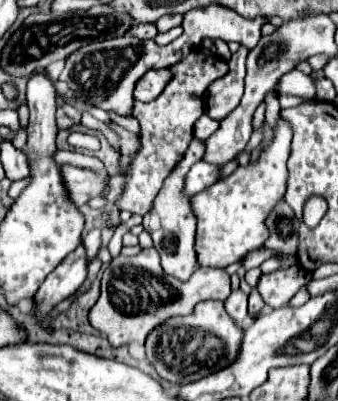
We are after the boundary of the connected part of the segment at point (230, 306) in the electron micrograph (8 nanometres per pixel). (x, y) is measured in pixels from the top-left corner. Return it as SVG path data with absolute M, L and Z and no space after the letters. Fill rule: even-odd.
M234 290L224 302L224 308L238 324L242 324L248 316L248 294L244 294L242 290Z

